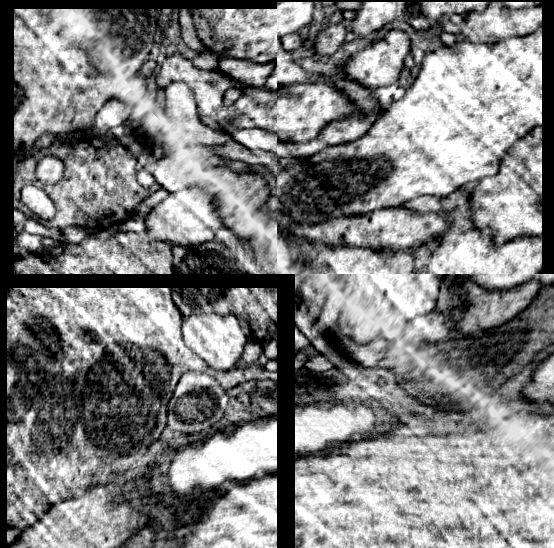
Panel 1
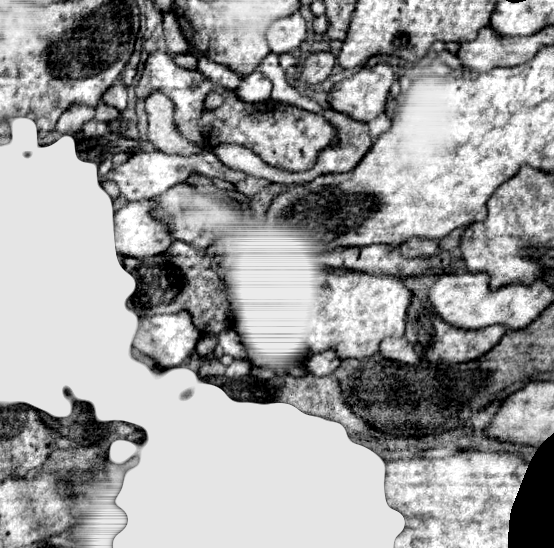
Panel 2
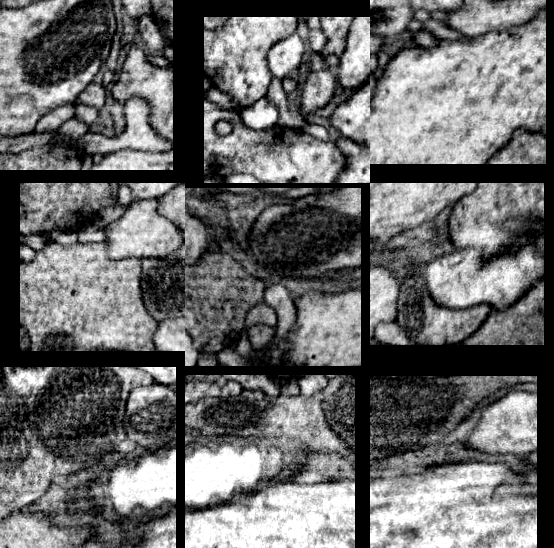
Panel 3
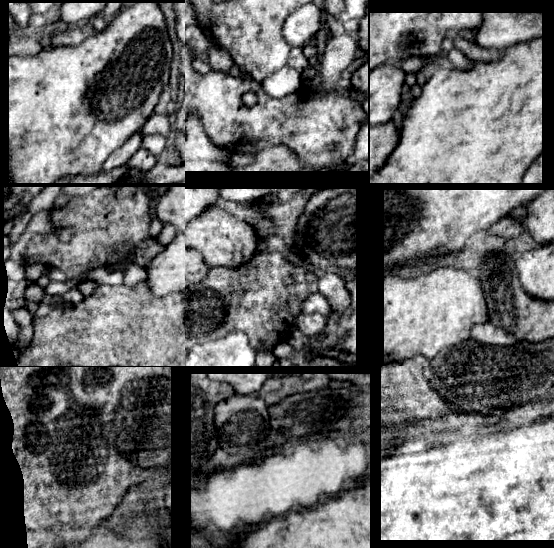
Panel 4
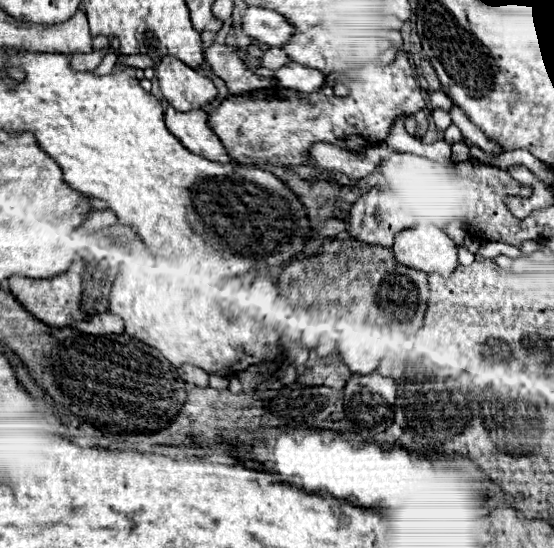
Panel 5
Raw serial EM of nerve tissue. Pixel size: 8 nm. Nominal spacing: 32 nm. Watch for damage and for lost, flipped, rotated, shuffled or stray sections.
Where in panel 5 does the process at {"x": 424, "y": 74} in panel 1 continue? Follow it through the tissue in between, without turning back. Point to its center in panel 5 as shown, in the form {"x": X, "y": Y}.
{"x": 111, "y": 137}

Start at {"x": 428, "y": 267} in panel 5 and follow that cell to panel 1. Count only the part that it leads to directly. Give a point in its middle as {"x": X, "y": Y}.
{"x": 187, "y": 218}

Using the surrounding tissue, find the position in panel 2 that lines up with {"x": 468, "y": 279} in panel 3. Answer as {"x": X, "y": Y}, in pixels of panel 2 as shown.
{"x": 481, "y": 299}

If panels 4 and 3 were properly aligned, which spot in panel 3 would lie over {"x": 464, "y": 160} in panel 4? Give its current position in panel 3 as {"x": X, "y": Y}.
{"x": 424, "y": 152}

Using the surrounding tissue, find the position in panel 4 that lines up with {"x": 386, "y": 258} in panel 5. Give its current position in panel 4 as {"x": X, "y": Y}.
{"x": 212, "y": 277}

